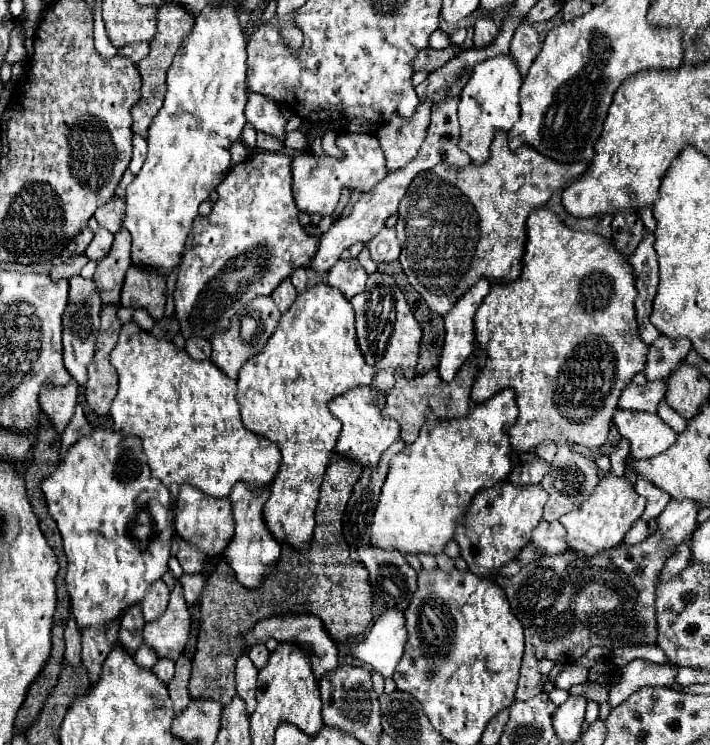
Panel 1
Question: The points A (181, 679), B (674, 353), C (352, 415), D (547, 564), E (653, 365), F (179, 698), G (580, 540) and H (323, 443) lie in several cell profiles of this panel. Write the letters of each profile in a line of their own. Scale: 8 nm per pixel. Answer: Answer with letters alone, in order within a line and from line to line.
A F
B E
C
D
G
H

